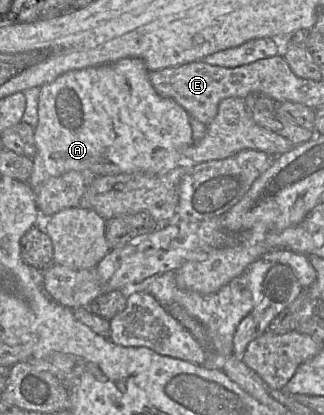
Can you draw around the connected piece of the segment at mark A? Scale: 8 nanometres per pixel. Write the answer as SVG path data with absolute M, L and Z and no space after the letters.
M123 58L113 63L72 70L59 76L50 84L40 87L38 103L38 124L35 129L36 155L33 160L33 173L29 179L29 186L33 192L46 180L63 175L69 171L90 171L97 177L131 173L158 174L166 173L183 162L182 149L194 143L189 114L175 100L160 96L154 89L150 78L150 71L139 58Z

